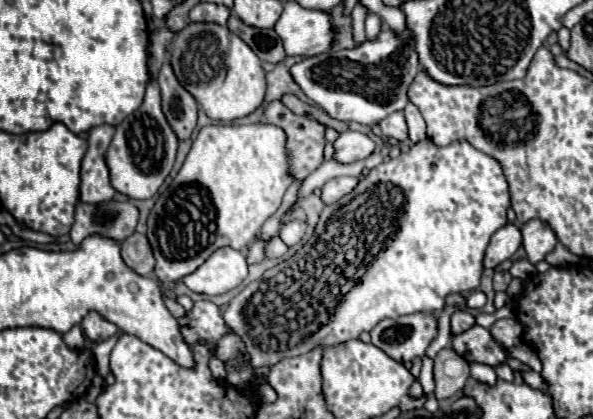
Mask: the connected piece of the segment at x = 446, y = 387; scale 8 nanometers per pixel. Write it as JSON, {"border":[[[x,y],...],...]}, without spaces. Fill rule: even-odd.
{"border":[[[445,347],[435,357],[435,395],[439,401],[455,397],[469,379],[469,363],[451,347]],[[451,363],[451,365],[449,365]]]}

